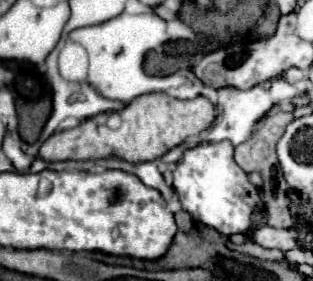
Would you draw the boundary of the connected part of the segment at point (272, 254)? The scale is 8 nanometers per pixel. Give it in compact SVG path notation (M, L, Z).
M228 241L227 247L232 251L248 255L250 257L255 257L263 261L280 262L285 259L285 254L282 251L278 249L265 249L253 241L248 241L239 245Z

